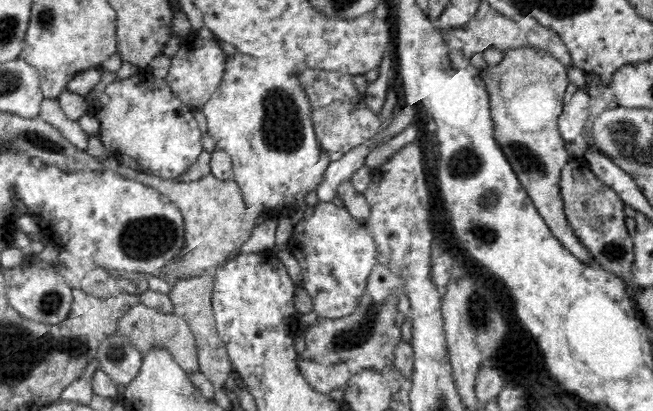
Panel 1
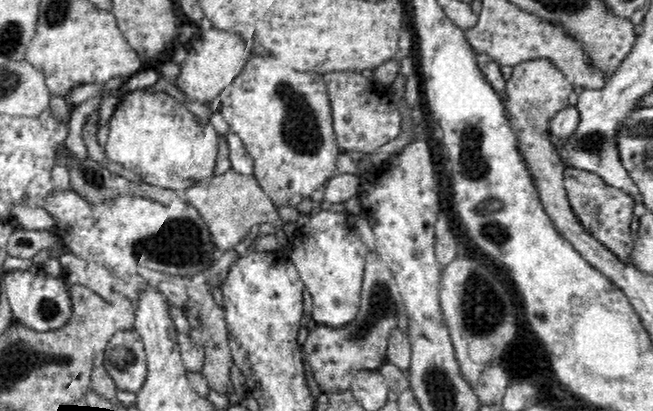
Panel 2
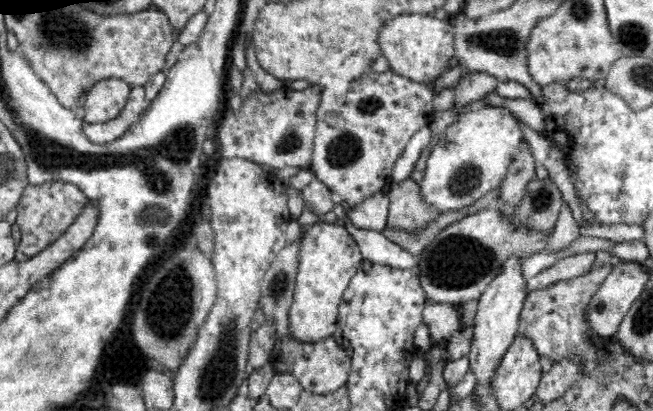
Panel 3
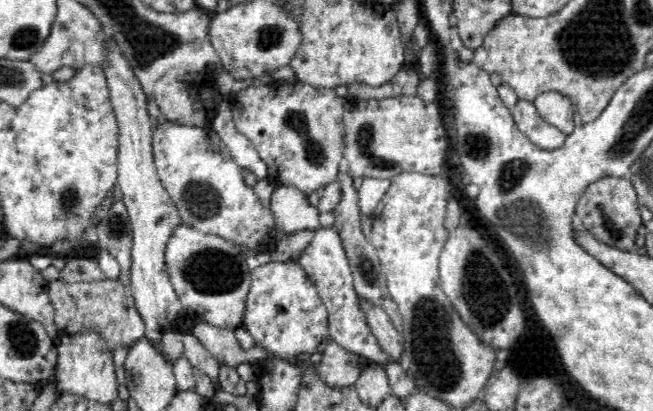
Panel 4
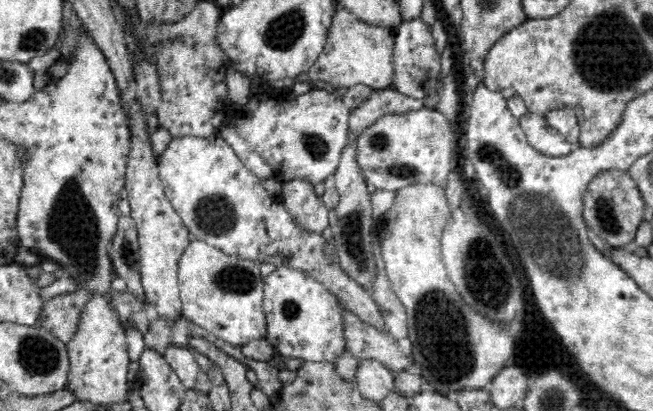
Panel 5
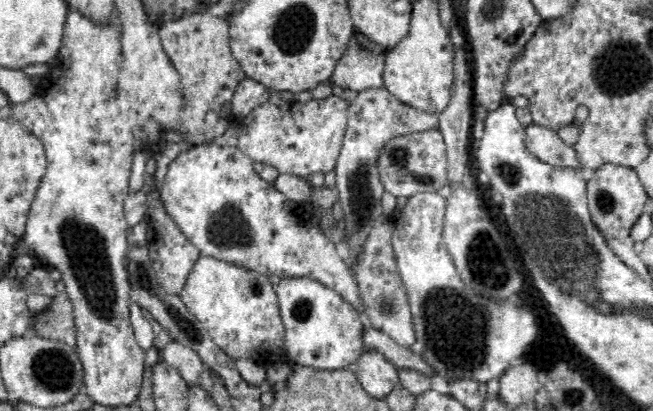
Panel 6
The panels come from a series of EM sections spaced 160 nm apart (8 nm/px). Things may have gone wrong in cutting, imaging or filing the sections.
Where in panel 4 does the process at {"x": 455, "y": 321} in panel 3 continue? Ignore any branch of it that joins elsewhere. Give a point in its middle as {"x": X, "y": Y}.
{"x": 220, "y": 342}

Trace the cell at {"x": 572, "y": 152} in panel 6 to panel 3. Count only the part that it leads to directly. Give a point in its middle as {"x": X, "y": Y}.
{"x": 104, "y": 133}

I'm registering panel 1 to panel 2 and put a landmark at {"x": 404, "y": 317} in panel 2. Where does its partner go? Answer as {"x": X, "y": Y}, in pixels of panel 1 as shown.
{"x": 406, "y": 319}

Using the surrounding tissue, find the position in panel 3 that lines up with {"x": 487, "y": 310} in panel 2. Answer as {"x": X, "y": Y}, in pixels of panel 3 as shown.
{"x": 169, "y": 316}

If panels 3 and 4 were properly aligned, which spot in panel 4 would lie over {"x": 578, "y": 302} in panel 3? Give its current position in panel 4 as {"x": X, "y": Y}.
{"x": 74, "y": 302}

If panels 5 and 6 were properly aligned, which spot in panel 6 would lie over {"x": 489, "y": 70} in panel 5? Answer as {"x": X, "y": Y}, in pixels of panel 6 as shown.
{"x": 489, "y": 70}

